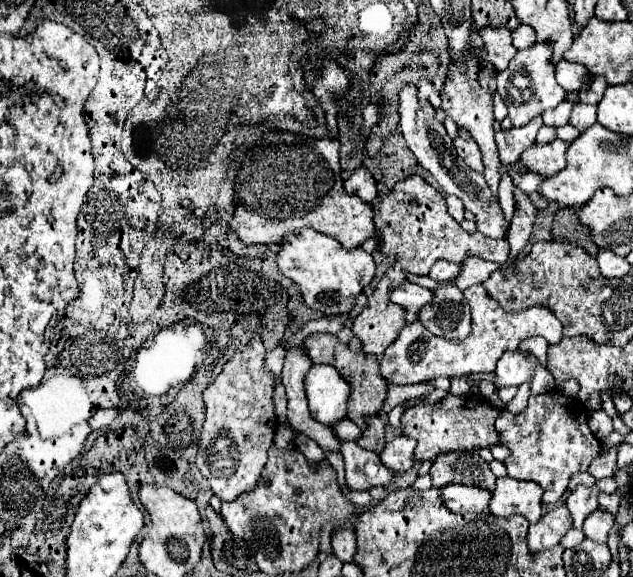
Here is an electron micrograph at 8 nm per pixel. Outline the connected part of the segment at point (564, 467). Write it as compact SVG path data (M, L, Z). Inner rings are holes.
M560 391L530 395L528 407L522 413L512 415L502 411L496 427L502 435L502 445L510 449L510 457L504 461L508 467L508 477L542 485L542 503L548 507L554 507L562 499L570 477L578 471L588 471L590 463L600 453L600 439L596 439L586 423L584 405L578 403L578 399L562 395Z

